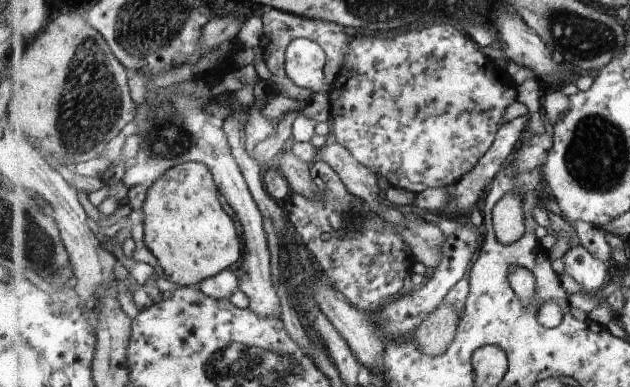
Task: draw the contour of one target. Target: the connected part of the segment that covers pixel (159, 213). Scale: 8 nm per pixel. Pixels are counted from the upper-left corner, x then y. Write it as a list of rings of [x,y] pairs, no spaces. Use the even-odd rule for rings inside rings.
[[[199,161],[170,168],[147,188],[140,242],[157,258],[159,271],[180,287],[199,286],[243,258],[238,226],[223,210],[219,193],[212,169]]]

